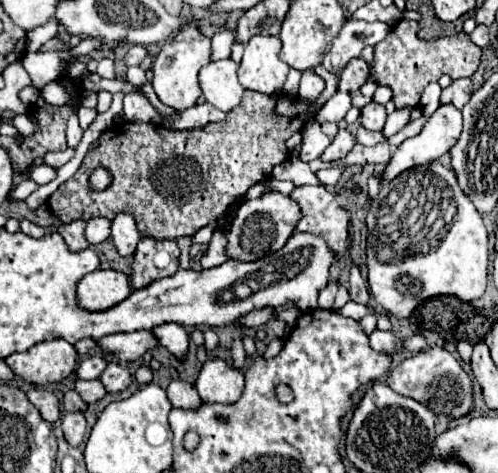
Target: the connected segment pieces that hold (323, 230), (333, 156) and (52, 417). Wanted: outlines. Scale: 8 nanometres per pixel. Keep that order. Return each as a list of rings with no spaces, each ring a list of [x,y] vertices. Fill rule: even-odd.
[[[303,185],[303,187],[295,187],[291,191],[291,199],[297,201],[299,209],[301,209],[301,219],[295,227],[295,233],[313,233],[319,235],[321,239],[325,239],[327,247],[335,253],[335,255],[343,255],[349,251],[351,247],[351,233],[349,233],[350,214],[348,211],[338,205],[334,195],[327,191],[323,185]]]
[[[339,129],[339,133],[335,135],[335,139],[331,141],[331,145],[325,149],[325,153],[321,155],[323,161],[337,161],[343,159],[355,145],[355,137],[347,131],[347,129]]]
[[[37,387],[37,389],[31,389],[31,391],[27,393],[27,397],[29,397],[31,403],[39,409],[39,413],[41,413],[41,417],[43,417],[45,421],[55,423],[55,421],[61,417],[59,399],[57,399],[51,391],[47,391],[47,389],[43,389],[43,387]]]

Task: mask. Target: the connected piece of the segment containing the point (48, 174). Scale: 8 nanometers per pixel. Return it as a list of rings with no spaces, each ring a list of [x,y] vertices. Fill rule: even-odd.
[[[39,165],[39,167],[35,167],[35,169],[31,171],[31,179],[33,179],[35,183],[49,183],[49,181],[53,181],[55,177],[57,177],[57,171],[51,169],[51,167],[47,167],[47,165]]]

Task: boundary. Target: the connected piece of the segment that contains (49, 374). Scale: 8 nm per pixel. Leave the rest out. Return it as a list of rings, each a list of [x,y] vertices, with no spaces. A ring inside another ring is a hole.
[[[53,339],[33,345],[23,353],[13,353],[5,359],[15,377],[31,385],[59,383],[77,367],[77,351],[65,339]]]

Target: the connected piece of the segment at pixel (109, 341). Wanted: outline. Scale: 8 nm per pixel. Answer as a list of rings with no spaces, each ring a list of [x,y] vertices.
[[[149,331],[133,333],[113,333],[97,339],[97,345],[105,355],[115,355],[119,361],[133,361],[145,351],[157,345],[157,339]]]

